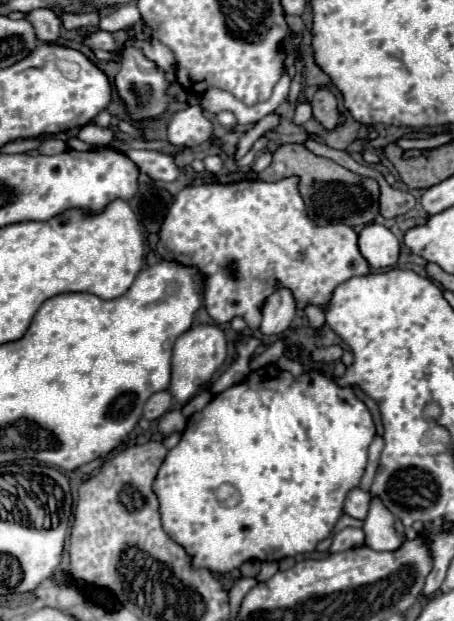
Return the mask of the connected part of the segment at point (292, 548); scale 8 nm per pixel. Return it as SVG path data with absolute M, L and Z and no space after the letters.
M268 365L264 369L252 371L246 377L246 381L222 391L200 413L194 413L190 417L180 443L168 451L158 471L158 477L154 481L154 491L160 499L160 515L162 515L164 531L168 531L168 535L188 551L196 567L208 567L212 573L228 573L232 569L238 569L244 561L250 561L250 559L278 561L284 557L295 557L298 554L314 551L316 545L330 535L336 521L340 519L344 497L348 495L348 491L358 487L360 477L364 473L364 463L368 459L368 445L372 443L376 435L370 411L366 409L362 401L356 399L352 389L336 387L336 383L330 377L320 375L316 371L306 371L300 377L294 377L288 371L280 371L276 377L270 377L266 381L262 381L262 371L280 371L280 369L276 369L274 365Z

